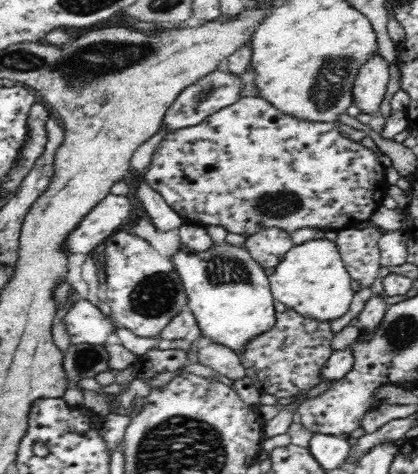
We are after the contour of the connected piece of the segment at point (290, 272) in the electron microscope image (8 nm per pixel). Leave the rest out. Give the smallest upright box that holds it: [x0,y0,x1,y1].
[269,238,355,323]

